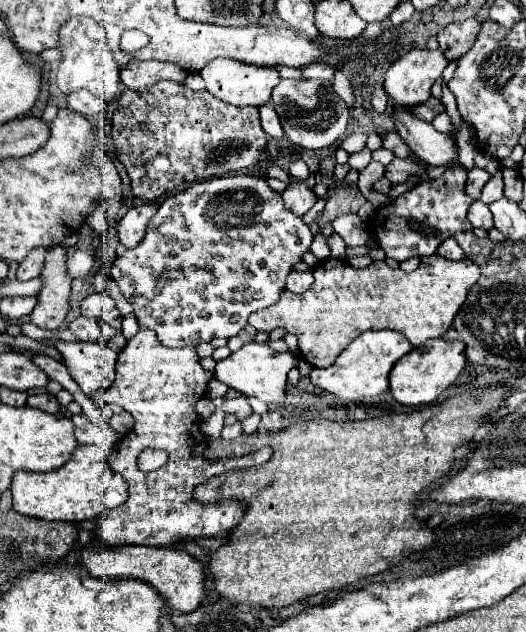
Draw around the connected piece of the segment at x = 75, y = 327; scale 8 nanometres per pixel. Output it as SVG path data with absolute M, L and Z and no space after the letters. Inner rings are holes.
M78 317L76 321L70 323L70 331L80 339L80 341L98 341L100 337L112 337L116 333L116 329L102 327L100 321L94 319L86 319L86 317Z

